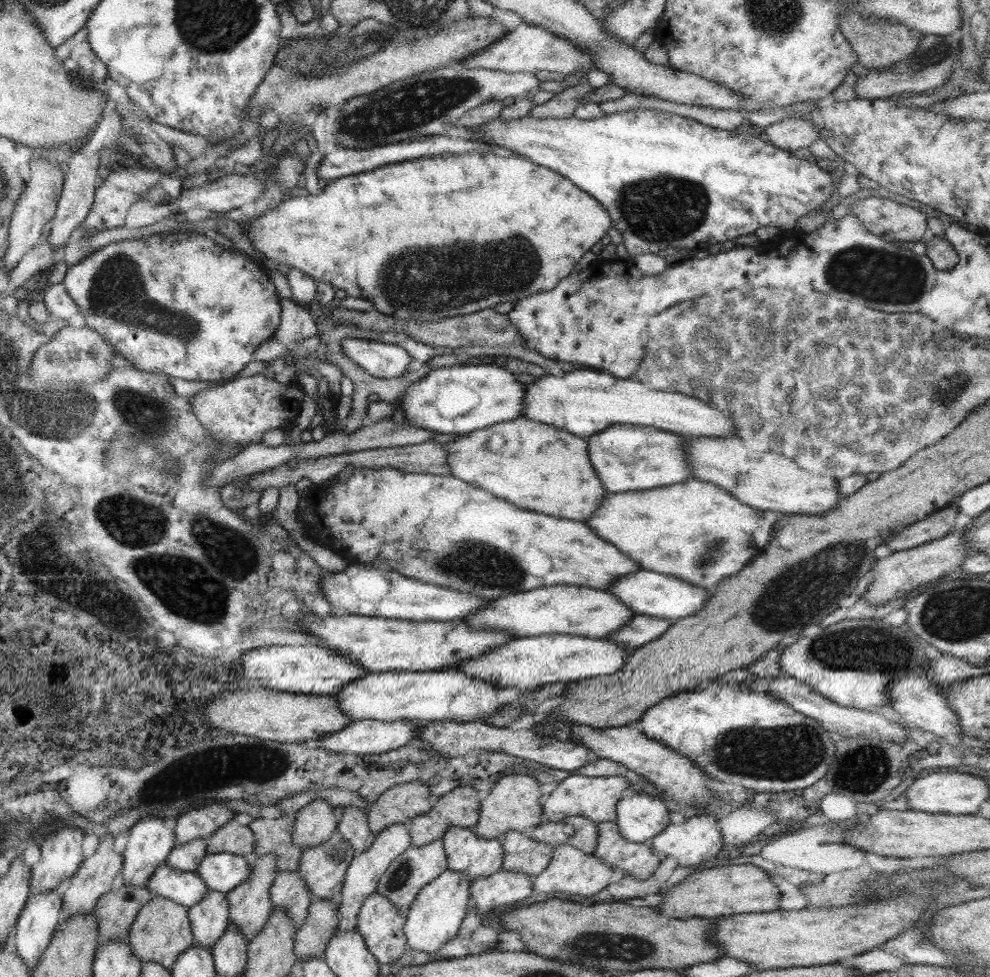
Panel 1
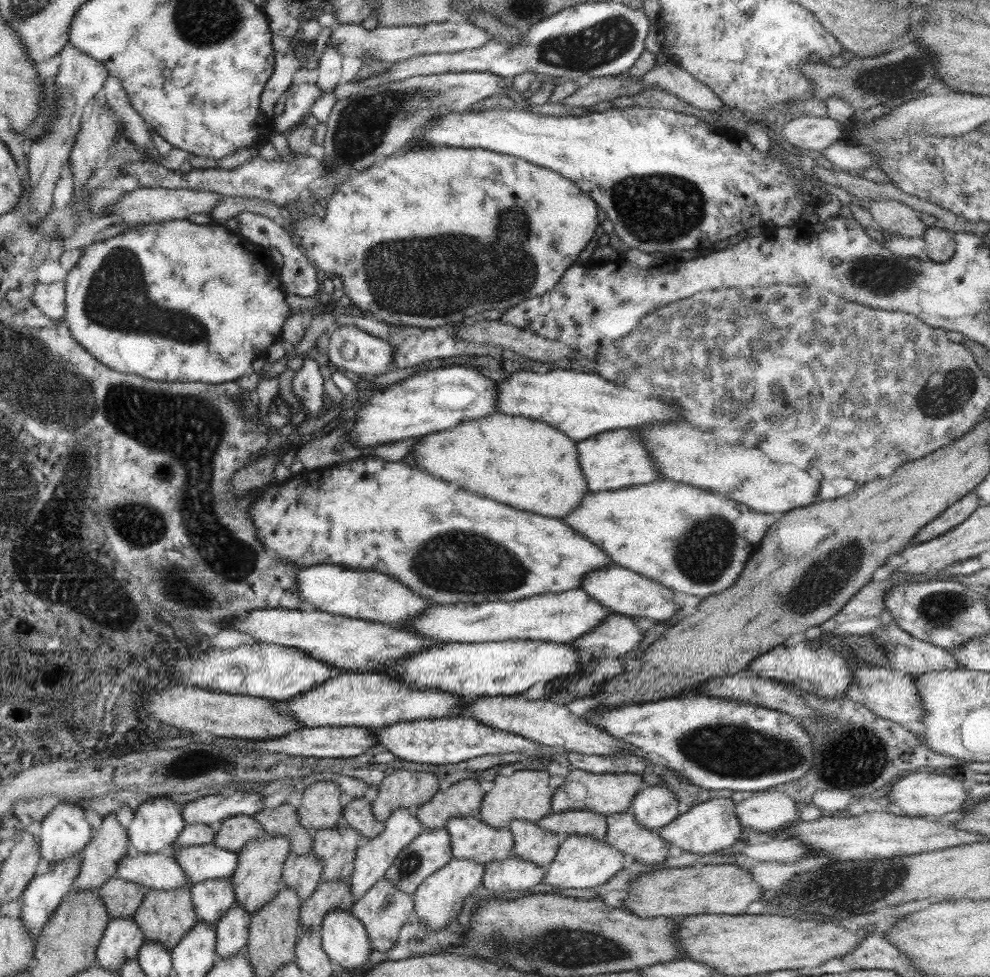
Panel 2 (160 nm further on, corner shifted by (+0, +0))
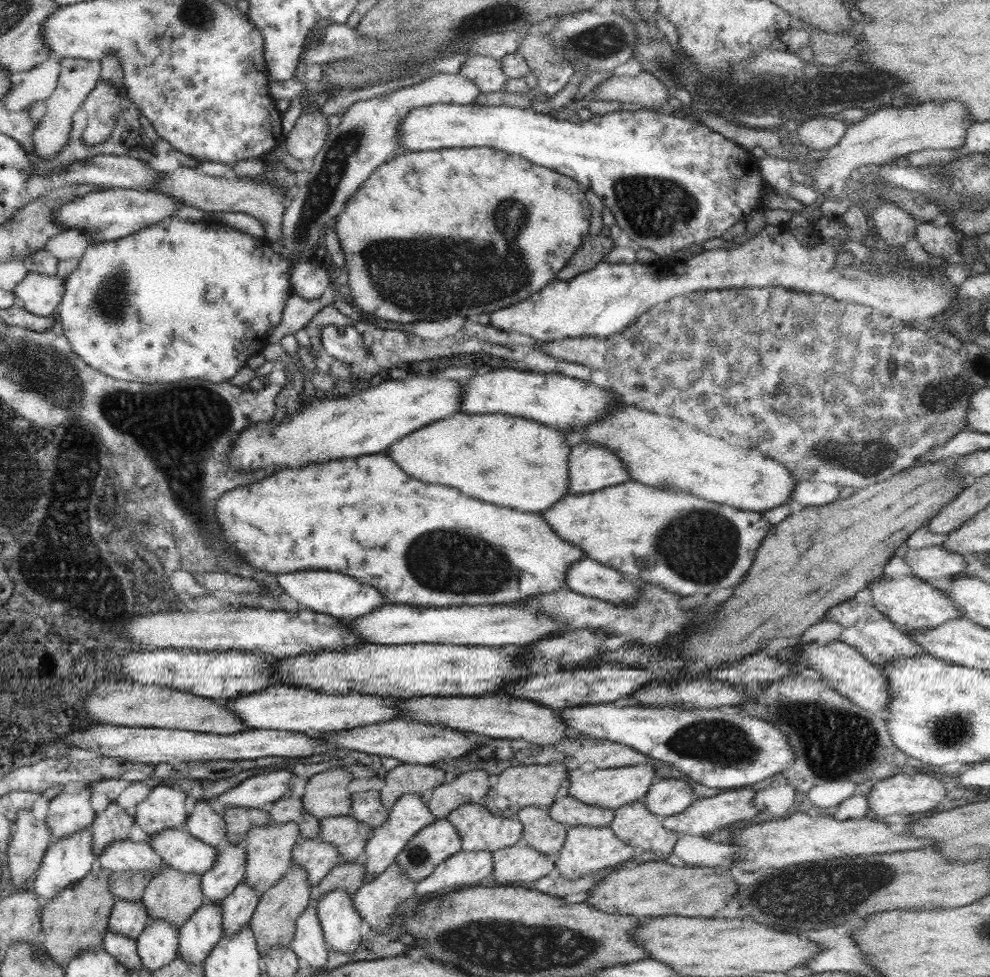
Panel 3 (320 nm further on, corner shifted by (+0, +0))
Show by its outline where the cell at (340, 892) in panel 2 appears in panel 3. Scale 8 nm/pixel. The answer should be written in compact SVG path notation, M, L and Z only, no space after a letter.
M340 862L334 865L316 886L311 887L312 902L310 904L316 907L318 898L322 894L326 894L326 891L334 890L335 888L345 890L352 898L354 893L362 886L364 877L364 864Z

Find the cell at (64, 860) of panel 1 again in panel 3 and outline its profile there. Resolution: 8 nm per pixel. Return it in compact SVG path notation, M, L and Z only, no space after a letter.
M89 787L73 794L64 791L50 799L49 810L45 819L45 823L53 836L49 840L49 846L56 839L64 838L73 832L92 826L96 815L90 805L92 793L92 787Z

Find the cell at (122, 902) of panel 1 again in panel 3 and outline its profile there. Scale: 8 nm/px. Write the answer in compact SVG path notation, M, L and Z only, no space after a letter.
M112 872L108 886L116 900L138 902L143 897L143 890L152 877L152 873Z

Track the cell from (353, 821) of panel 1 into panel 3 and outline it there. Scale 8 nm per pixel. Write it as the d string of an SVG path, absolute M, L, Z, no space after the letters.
M375 790L359 791L351 794L351 814L357 821L370 828L380 826L389 815L389 810L382 804L380 793Z

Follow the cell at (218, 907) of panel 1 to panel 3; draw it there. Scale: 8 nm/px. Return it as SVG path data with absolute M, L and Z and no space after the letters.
M223 842L217 849L217 859L212 868L209 868L204 874L201 874L201 889L205 900L220 904L223 898L226 898L235 886L245 880L246 853L242 844Z

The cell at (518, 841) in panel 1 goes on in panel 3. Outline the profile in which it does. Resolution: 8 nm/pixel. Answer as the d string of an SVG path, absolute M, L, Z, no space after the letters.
M537 806L522 807L516 818L523 826L523 844L546 855L555 862L567 837L567 825L555 821L544 808Z

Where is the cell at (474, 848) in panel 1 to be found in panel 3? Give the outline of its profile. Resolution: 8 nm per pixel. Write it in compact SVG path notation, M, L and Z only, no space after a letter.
M484 802L460 805L446 819L455 826L466 852L493 853L522 842L522 823L516 817L494 816Z

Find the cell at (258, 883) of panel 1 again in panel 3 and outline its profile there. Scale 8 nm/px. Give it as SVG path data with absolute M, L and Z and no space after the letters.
M296 822L276 823L274 826L252 826L243 843L246 853L245 882L260 896L274 886L293 865L292 849L302 836Z

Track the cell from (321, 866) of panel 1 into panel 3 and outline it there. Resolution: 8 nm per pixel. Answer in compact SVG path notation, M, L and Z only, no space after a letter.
M352 815L329 816L320 819L319 823L320 838L338 849L342 863L355 863L356 858L365 851L372 829L367 824L357 821Z

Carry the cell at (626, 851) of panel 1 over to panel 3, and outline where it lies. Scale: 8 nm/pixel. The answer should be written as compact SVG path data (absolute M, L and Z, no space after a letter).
M641 801L617 808L609 827L625 845L640 846L665 855L672 854L677 841L677 834L666 830L658 816L654 816Z

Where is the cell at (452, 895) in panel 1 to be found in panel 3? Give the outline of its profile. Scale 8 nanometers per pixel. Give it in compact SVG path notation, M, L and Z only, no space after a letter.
M459 850L446 858L430 876L415 884L416 896L440 897L458 886L478 884L493 874L492 853L488 851L466 852Z

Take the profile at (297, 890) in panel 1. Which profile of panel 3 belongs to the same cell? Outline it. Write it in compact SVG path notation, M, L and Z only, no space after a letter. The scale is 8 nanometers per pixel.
M300 836L293 846L292 856L293 865L306 869L312 887L316 886L342 859L338 849L333 844L324 842L320 836L314 840Z

